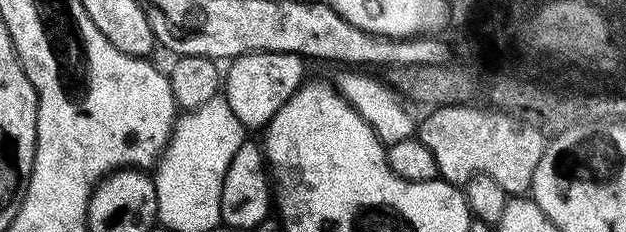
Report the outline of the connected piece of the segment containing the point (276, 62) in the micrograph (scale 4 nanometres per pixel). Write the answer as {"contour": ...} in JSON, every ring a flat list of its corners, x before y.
{"contour":[[253,51,251,54,237,56,228,64,229,69,226,68,223,79,223,97,228,108,246,130,262,130,304,83,305,66,302,56,289,51]]}

